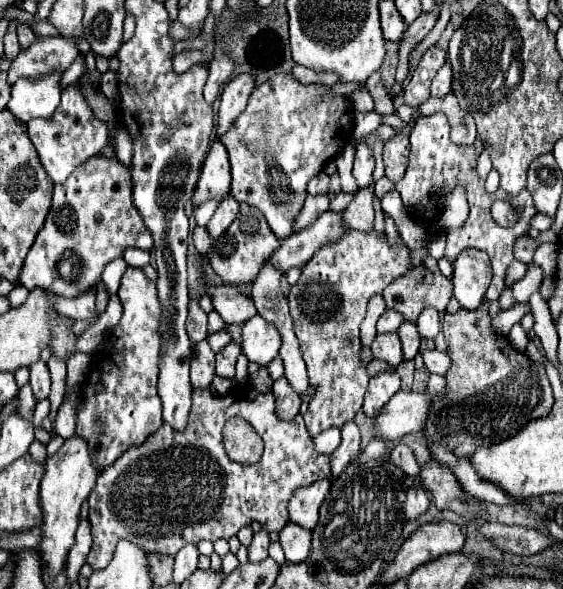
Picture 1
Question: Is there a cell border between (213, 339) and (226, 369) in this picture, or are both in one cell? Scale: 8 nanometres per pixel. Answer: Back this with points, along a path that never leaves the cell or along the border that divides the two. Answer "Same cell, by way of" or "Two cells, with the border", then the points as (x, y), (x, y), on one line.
Two cells, with the border (216, 353), (219, 352), (219, 350), (222, 350), (232, 339)

